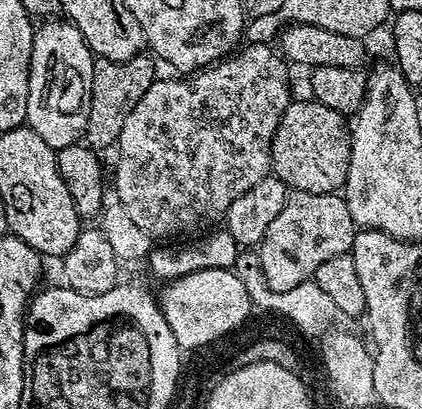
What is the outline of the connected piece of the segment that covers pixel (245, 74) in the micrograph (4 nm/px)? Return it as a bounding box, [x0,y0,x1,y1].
[111,43,291,238]

